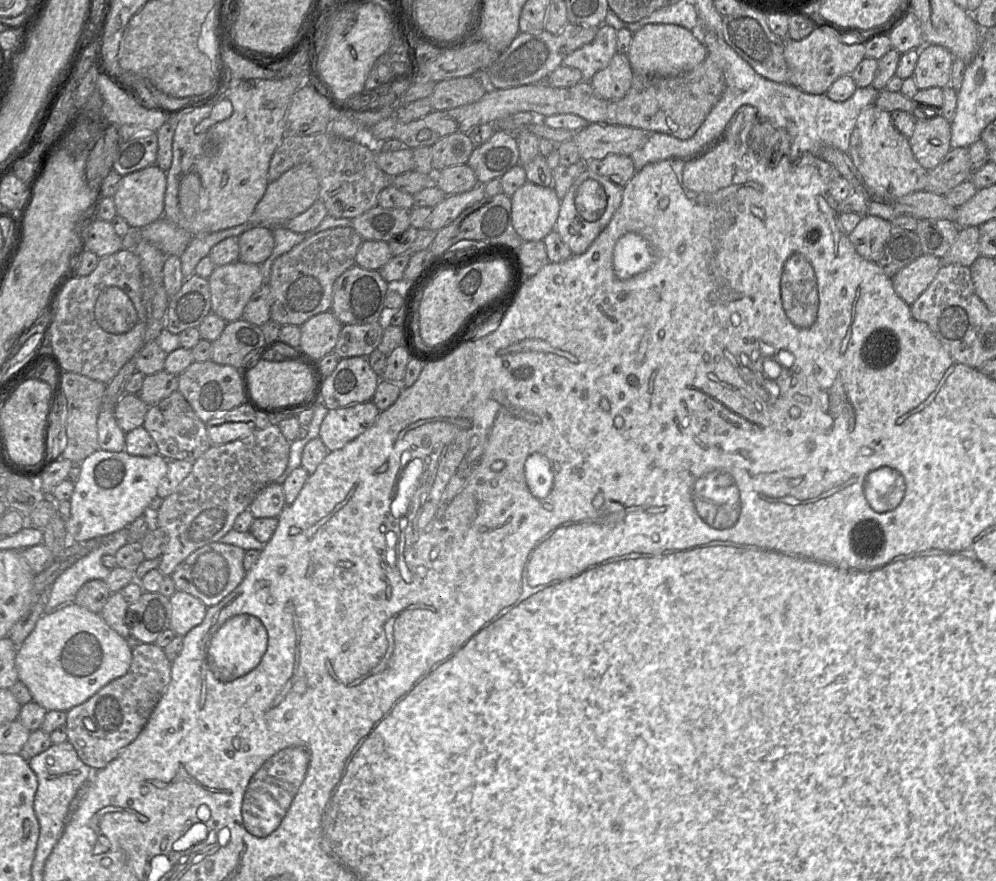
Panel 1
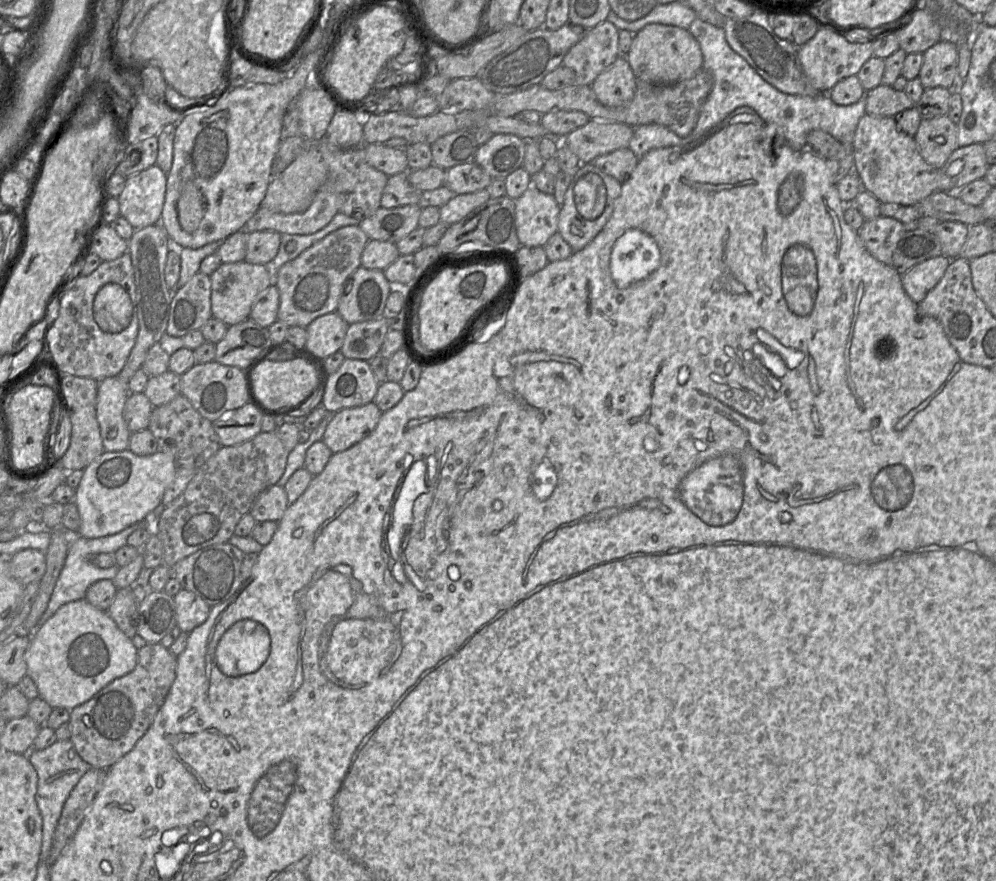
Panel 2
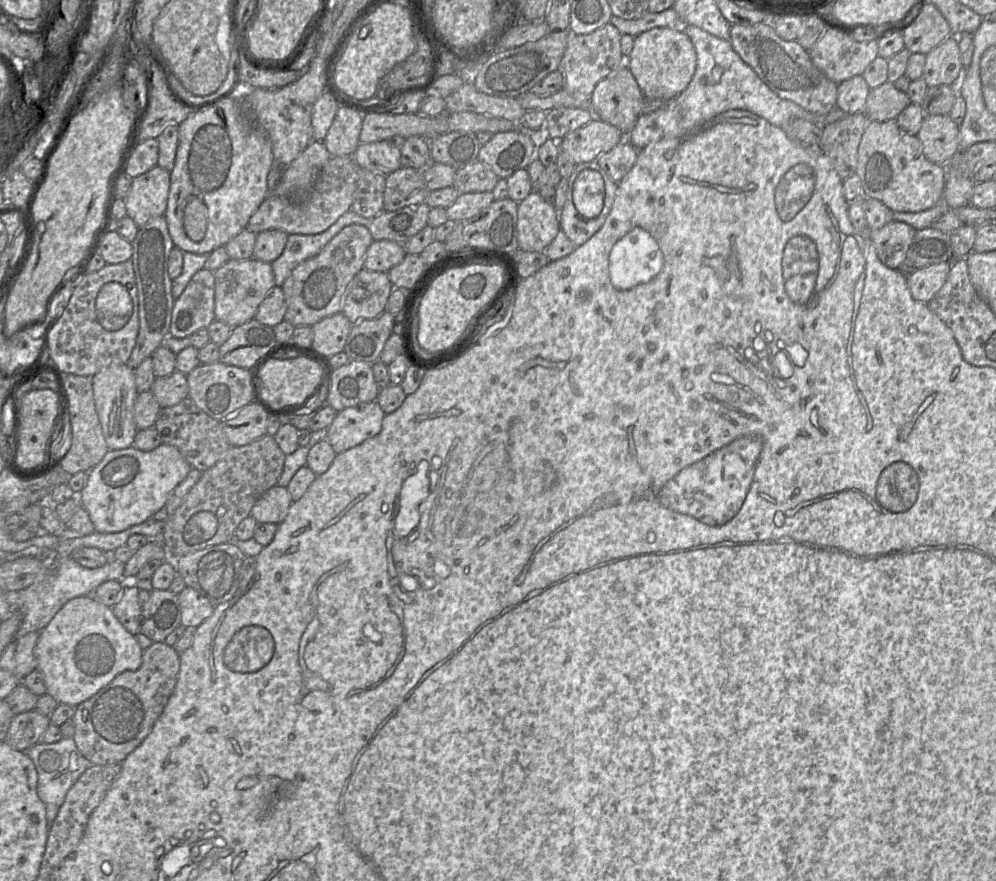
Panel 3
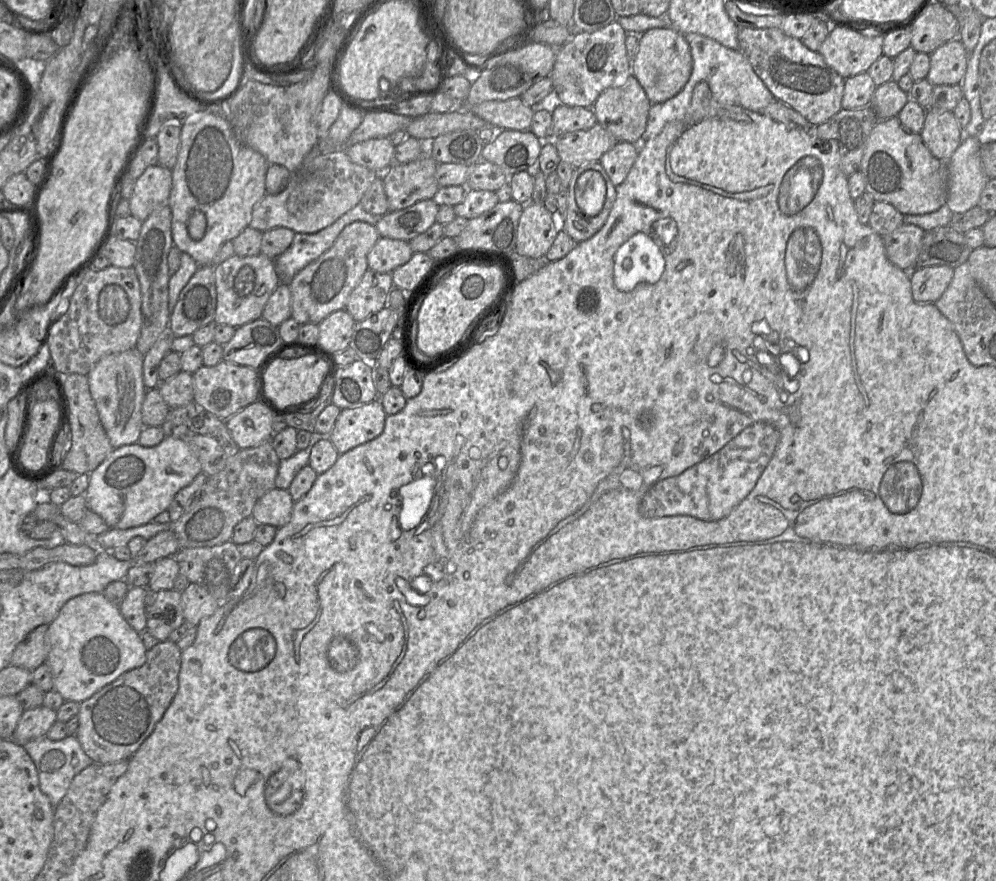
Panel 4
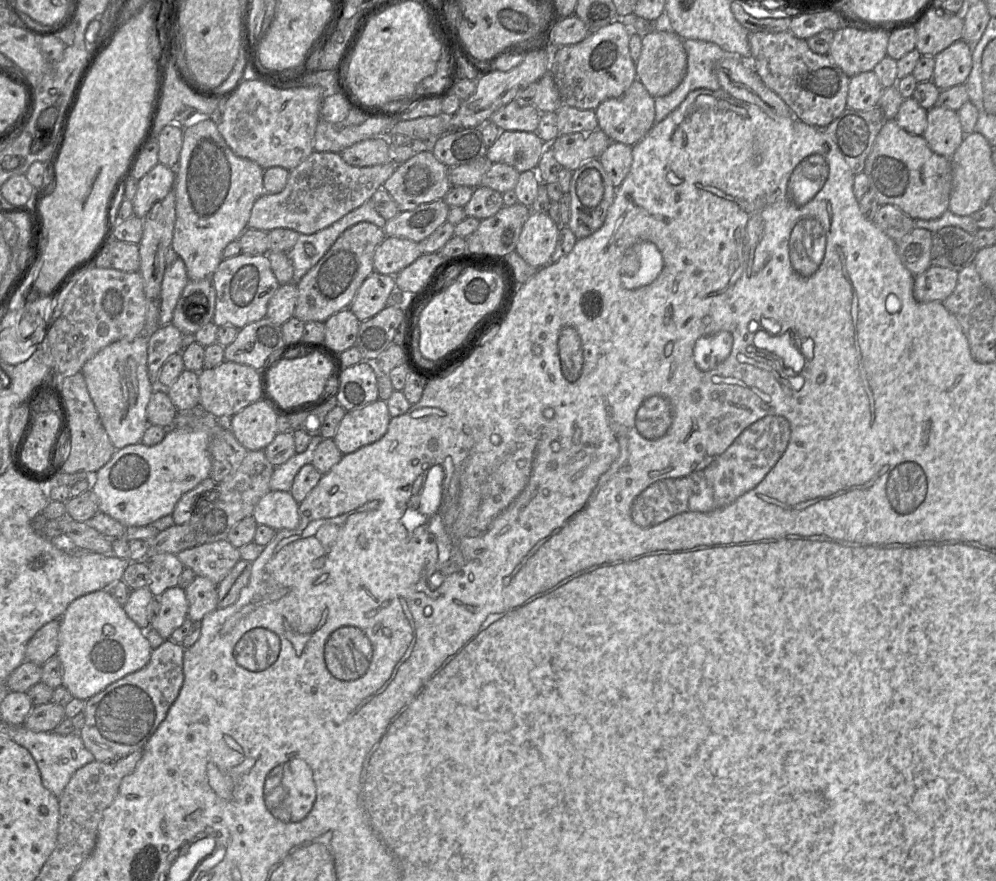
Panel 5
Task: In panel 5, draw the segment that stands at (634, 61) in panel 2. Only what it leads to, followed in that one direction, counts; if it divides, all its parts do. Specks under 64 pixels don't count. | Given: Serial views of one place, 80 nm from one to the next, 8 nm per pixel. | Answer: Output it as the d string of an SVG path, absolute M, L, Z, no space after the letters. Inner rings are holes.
M670 29L648 30L642 34L642 50L636 62L638 79L653 97L665 96L676 89L685 77L687 54L683 40Z

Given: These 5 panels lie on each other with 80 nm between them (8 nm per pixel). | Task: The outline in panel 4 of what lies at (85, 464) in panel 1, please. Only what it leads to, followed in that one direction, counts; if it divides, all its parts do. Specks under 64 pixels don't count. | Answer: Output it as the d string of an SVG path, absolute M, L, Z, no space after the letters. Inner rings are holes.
M165 437L161 443L153 447L143 447L138 443L123 445L119 448L114 448L109 456L89 474L89 484L84 496L88 504L88 509L98 514L105 521L110 529L128 529L138 527L151 522L161 512L165 510L168 511L168 507L177 492L180 491L182 488L188 486L201 472L201 465L198 458L194 455L190 447L180 439Z

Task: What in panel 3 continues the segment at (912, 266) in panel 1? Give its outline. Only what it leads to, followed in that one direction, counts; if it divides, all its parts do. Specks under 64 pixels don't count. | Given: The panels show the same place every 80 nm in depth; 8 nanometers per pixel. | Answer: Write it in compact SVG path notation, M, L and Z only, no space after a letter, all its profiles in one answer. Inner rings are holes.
M941 262L919 268L907 276L914 300L928 303L946 281L951 263Z

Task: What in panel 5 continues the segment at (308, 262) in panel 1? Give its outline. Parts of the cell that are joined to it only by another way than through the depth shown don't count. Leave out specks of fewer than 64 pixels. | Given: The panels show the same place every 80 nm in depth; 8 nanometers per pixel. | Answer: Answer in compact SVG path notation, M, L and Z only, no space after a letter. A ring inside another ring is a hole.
M359 222L346 229L320 261L296 284L294 317L304 323L324 323L340 310L348 309L364 280L374 271L374 252L385 238L384 230L370 222Z

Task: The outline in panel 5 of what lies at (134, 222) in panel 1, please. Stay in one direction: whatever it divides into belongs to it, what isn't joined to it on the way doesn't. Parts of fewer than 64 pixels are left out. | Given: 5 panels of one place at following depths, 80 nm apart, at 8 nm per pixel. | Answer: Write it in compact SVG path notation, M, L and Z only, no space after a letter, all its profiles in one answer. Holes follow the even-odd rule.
M158 163L138 181L132 201L134 215L143 219L152 207L173 189L175 170Z

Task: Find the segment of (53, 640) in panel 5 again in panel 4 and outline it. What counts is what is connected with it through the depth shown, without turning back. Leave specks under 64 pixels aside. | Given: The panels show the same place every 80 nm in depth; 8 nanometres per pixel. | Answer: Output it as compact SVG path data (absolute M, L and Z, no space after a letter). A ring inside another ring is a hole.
M47 624L40 625L29 633L16 646L10 665L34 671L45 663L48 656L48 645L46 643L48 627Z

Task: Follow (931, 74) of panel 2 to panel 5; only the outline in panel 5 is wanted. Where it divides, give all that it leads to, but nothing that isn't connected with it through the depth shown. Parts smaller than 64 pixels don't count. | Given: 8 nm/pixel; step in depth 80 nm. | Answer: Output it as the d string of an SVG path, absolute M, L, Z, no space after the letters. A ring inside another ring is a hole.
M961 39L934 57L932 82L941 91L965 84L972 68L972 45Z

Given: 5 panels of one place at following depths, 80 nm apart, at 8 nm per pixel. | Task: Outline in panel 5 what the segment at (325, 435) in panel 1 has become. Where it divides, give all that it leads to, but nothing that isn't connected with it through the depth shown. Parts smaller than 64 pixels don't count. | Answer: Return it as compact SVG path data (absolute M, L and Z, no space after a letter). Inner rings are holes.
M378 399L362 408L346 411L333 440L343 455L353 453L384 436L390 419L386 401Z

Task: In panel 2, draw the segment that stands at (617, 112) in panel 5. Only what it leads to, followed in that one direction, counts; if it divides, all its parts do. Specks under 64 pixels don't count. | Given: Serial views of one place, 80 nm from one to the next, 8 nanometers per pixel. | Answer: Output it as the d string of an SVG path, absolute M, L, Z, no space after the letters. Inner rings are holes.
M618 57L592 82L600 103L608 107L628 105L636 92L636 77L626 57Z

